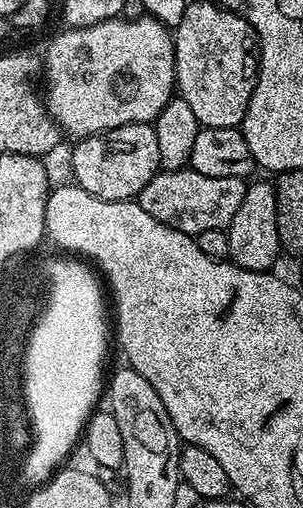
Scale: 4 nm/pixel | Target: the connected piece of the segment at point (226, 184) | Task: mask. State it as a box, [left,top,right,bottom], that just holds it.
[139,169,246,237]

